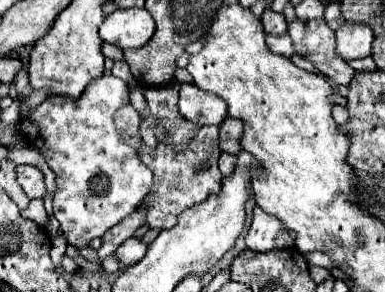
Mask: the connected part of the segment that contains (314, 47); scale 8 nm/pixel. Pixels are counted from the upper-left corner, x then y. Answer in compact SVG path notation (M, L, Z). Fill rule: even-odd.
M296 19L288 25L288 35L294 41L294 51L310 59L334 85L348 85L352 81L356 71L336 55L336 35L324 19Z

